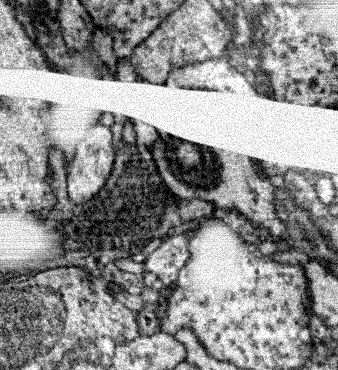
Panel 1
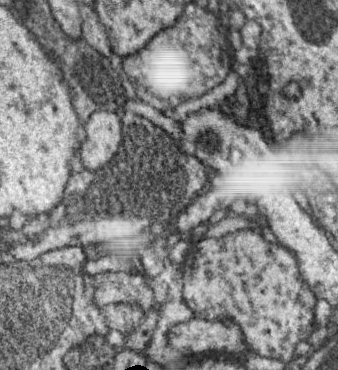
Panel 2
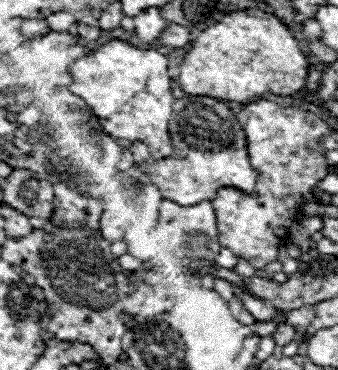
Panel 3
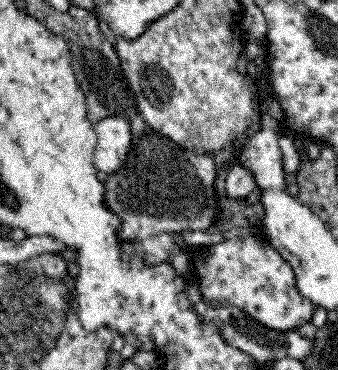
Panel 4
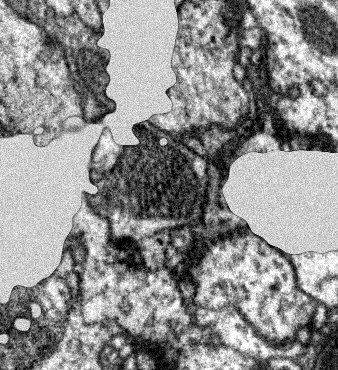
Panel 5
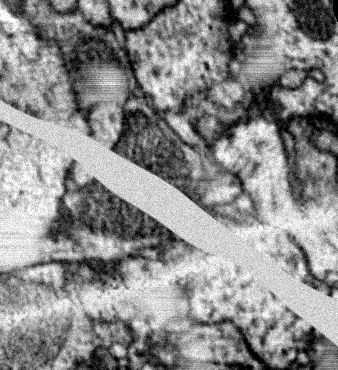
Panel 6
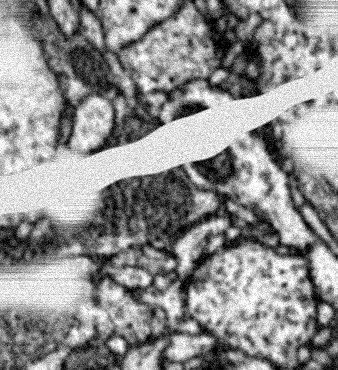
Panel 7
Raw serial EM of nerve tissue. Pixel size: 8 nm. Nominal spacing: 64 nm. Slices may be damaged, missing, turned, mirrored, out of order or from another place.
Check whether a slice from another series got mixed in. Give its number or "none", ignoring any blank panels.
3

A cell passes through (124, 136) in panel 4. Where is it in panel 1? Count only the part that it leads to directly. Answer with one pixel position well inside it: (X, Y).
(94, 159)

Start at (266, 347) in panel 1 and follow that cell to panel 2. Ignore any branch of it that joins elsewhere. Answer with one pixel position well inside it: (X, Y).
(241, 277)

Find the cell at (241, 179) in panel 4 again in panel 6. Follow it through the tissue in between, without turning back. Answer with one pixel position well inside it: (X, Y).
(223, 189)

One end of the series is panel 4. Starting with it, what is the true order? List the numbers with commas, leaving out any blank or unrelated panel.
4, 5, 6, 2, 7, 1

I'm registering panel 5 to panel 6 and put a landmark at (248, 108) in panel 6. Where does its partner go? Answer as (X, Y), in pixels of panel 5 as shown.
(249, 119)

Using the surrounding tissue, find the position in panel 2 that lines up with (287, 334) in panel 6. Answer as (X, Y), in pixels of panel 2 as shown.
(288, 320)

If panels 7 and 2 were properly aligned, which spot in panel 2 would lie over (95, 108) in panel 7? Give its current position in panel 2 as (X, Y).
(102, 122)

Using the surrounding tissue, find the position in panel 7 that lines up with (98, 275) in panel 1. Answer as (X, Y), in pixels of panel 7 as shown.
(111, 259)

